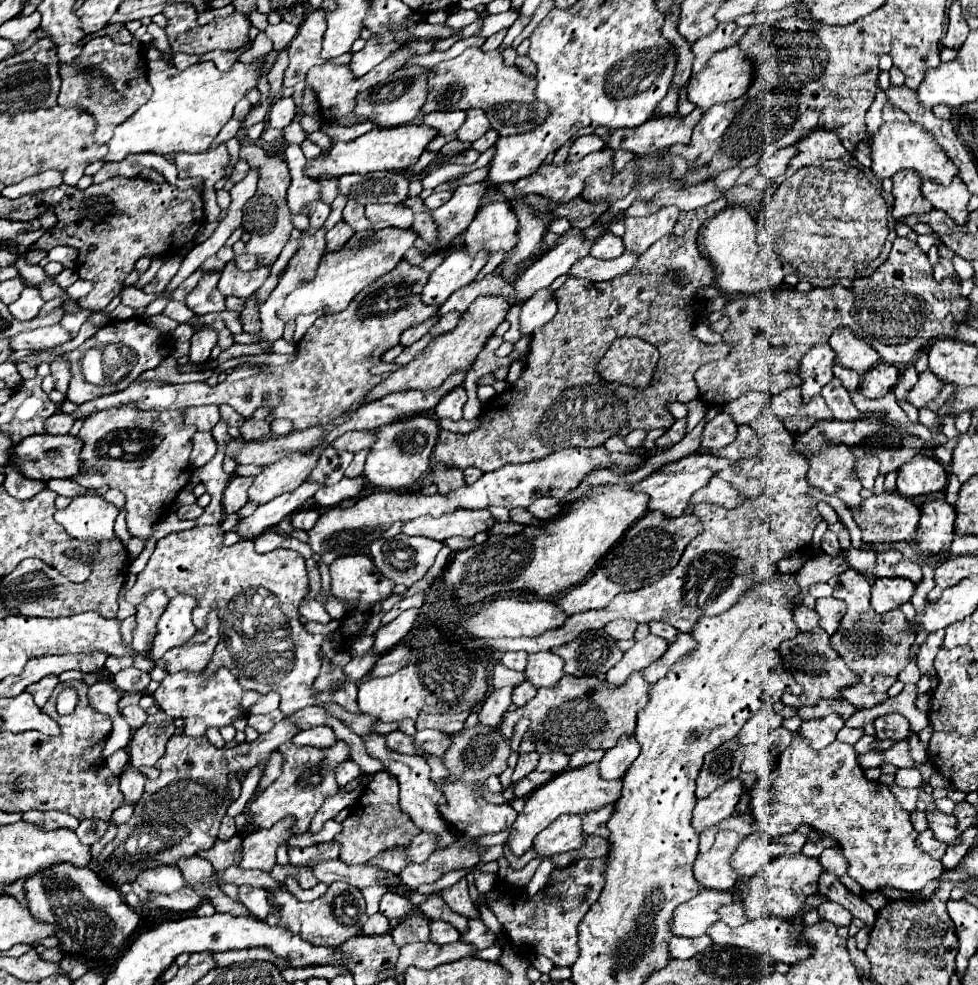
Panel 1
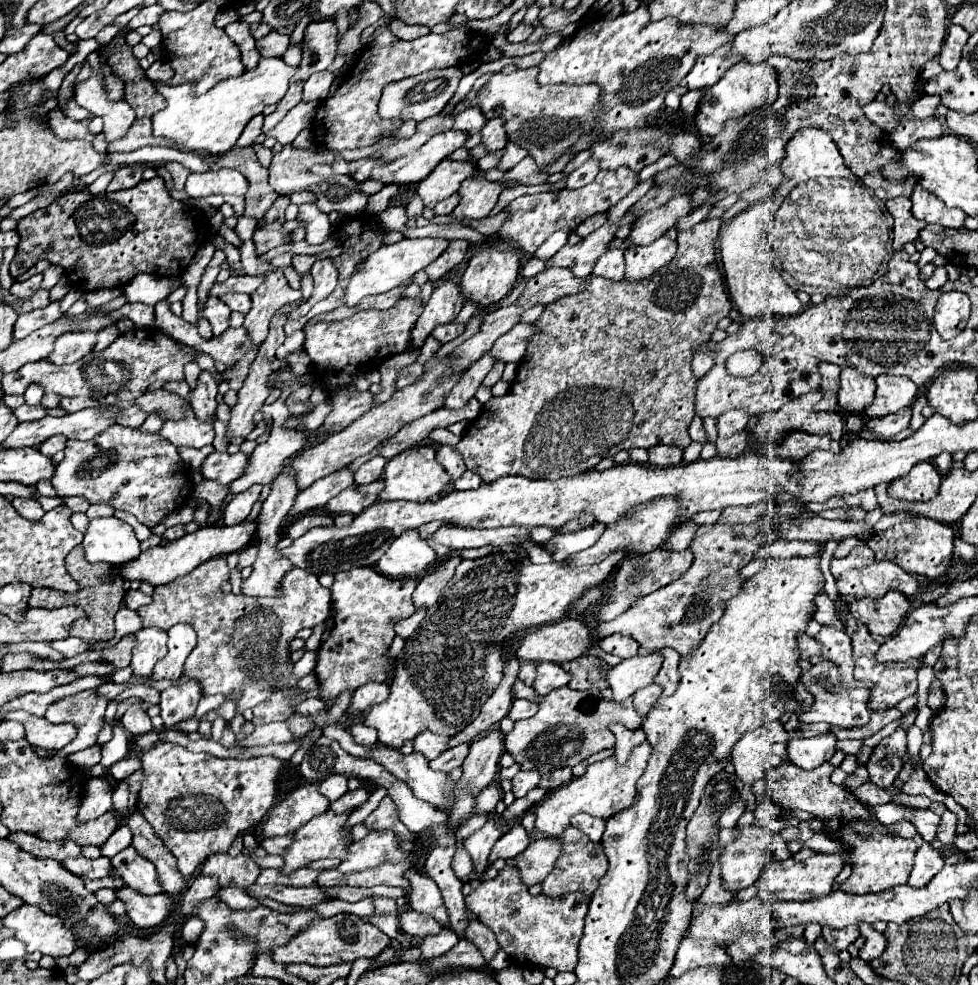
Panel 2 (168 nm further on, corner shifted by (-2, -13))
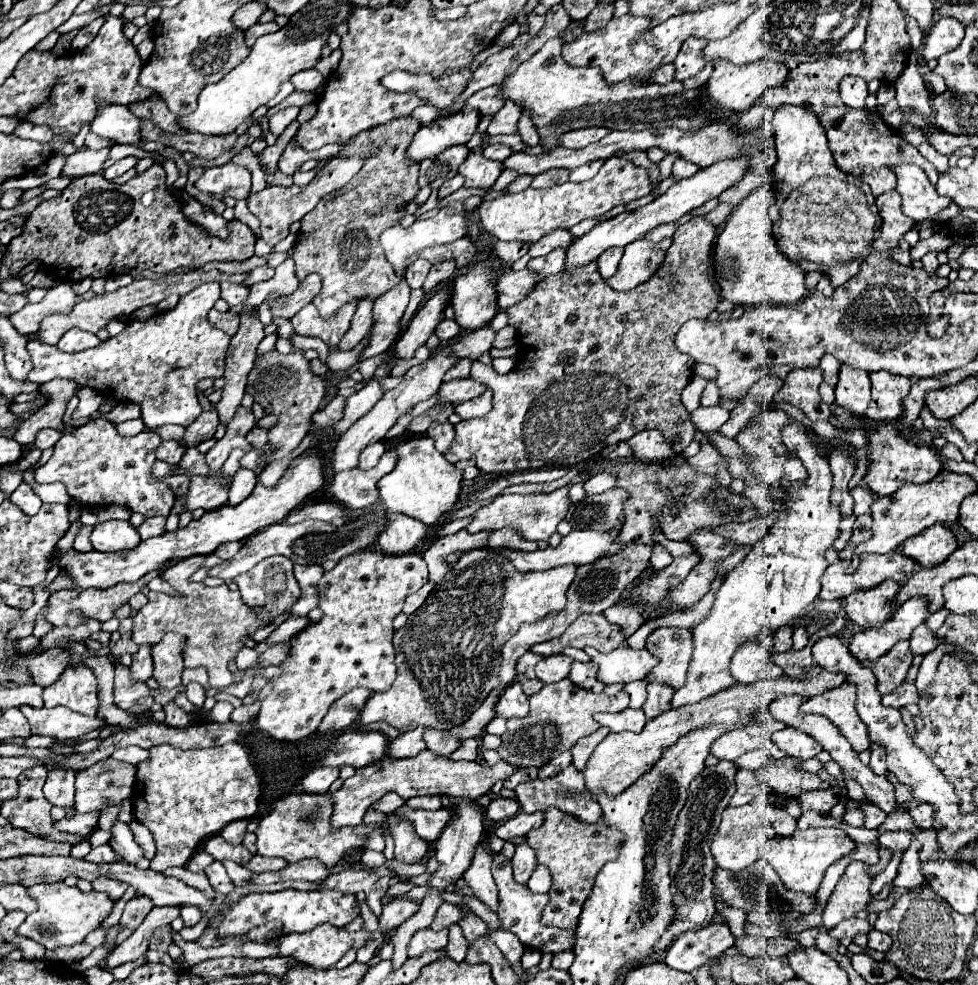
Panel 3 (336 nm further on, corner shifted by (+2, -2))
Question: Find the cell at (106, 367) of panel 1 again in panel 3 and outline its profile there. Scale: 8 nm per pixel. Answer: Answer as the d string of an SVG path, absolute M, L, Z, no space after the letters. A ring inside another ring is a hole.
M202 284L180 296L176 308L158 312L146 322L128 322L118 336L76 354L66 354L56 346L32 340L26 346L32 360L28 380L36 384L46 384L54 378L74 380L118 402L138 404L142 408L140 418L146 428L160 428L164 424L188 428L198 418L198 412L202 412L196 398L196 384L202 378L220 378L224 374L224 358L230 346L230 336L208 320L208 312L214 308L218 298L218 284Z

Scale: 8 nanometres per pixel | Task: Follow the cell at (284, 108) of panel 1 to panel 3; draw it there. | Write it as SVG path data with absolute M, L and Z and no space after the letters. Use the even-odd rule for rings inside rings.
M288 106L288 108L284 108L284 110L278 110L278 112L270 118L270 122L268 122L270 132L276 134L276 136L280 136L280 134L286 130L286 126L296 120L298 112L300 112L298 106Z

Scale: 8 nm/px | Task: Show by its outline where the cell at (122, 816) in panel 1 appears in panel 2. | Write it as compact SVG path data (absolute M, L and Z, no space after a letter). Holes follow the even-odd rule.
M120 825L120 827L110 835L110 839L108 839L106 843L102 843L100 851L102 851L102 855L106 855L106 857L112 859L118 851L126 849L126 845L130 845L130 843L132 843L132 831L130 831L130 827Z

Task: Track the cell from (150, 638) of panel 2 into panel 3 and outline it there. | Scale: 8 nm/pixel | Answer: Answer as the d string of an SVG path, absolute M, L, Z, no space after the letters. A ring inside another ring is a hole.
M140 644L138 652L132 656L132 666L130 672L134 680L146 682L152 676L152 658L150 658L150 644Z

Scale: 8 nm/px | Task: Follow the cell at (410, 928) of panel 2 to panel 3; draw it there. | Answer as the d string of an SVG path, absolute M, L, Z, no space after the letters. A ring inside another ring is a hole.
M442 902L434 914L432 930L442 930L442 928L448 928L450 924L456 924L456 922L458 922L458 908L454 908L448 902Z

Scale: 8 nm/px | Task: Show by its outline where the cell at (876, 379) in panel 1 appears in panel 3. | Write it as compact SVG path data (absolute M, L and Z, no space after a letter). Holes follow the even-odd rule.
M886 370L872 372L872 402L866 410L866 418L874 422L890 422L902 414L900 400L910 390L910 380L906 376L890 374Z

